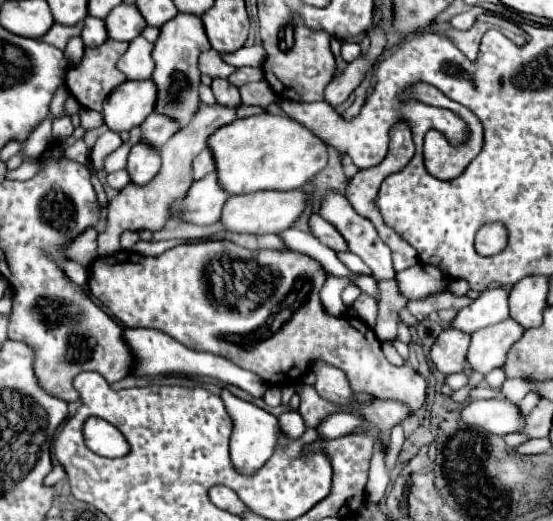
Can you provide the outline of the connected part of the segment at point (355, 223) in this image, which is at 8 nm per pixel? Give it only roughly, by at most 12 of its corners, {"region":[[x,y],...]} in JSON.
{"region":[[338,192],[322,202],[324,216],[364,260],[376,280],[396,270],[372,222]]}

